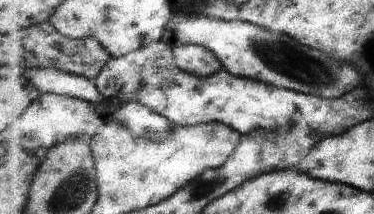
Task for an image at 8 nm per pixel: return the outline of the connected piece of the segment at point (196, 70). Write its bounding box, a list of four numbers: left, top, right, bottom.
[174,44,225,78]

